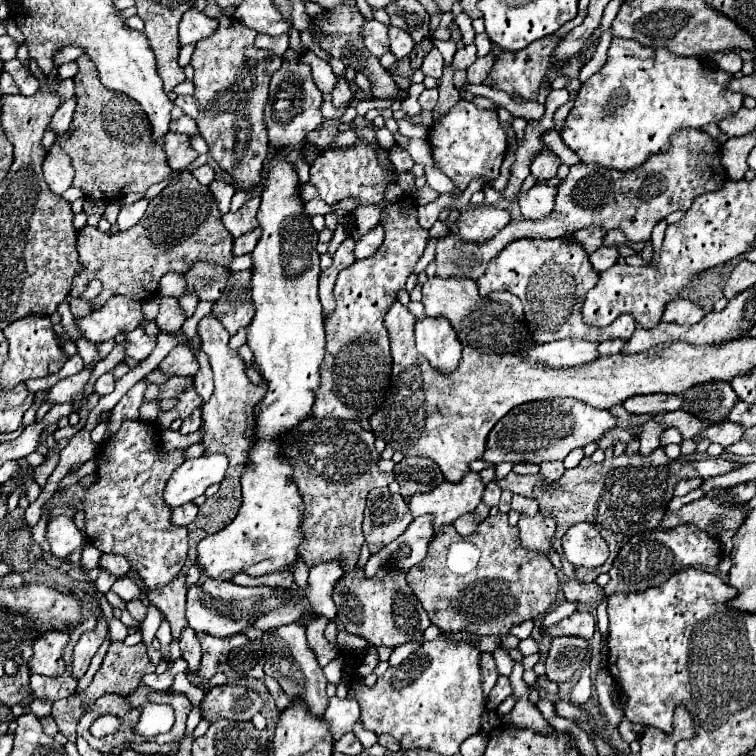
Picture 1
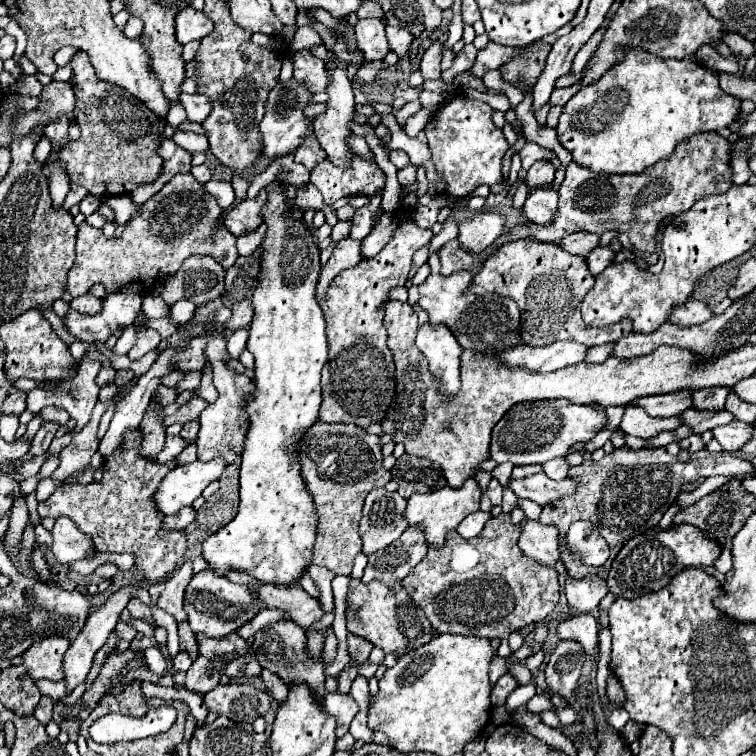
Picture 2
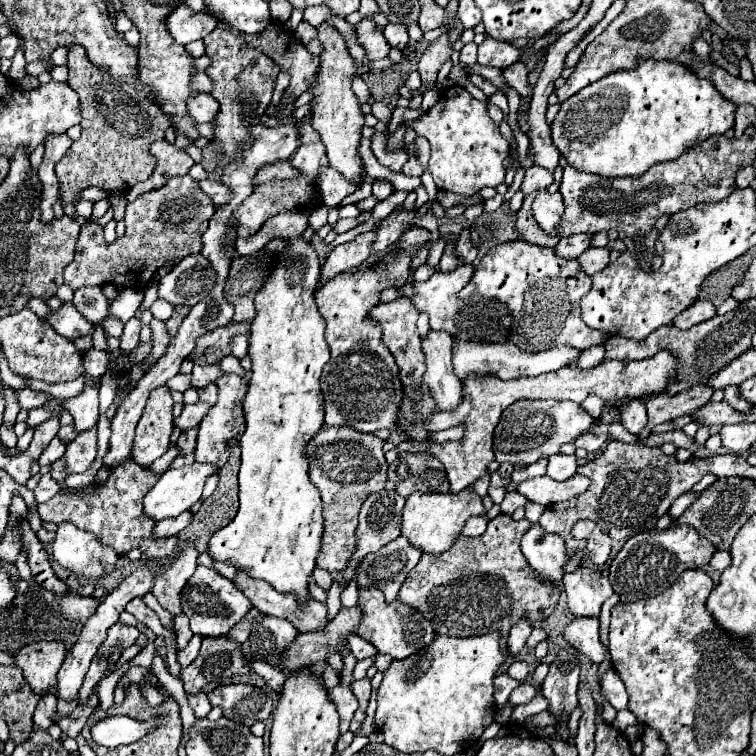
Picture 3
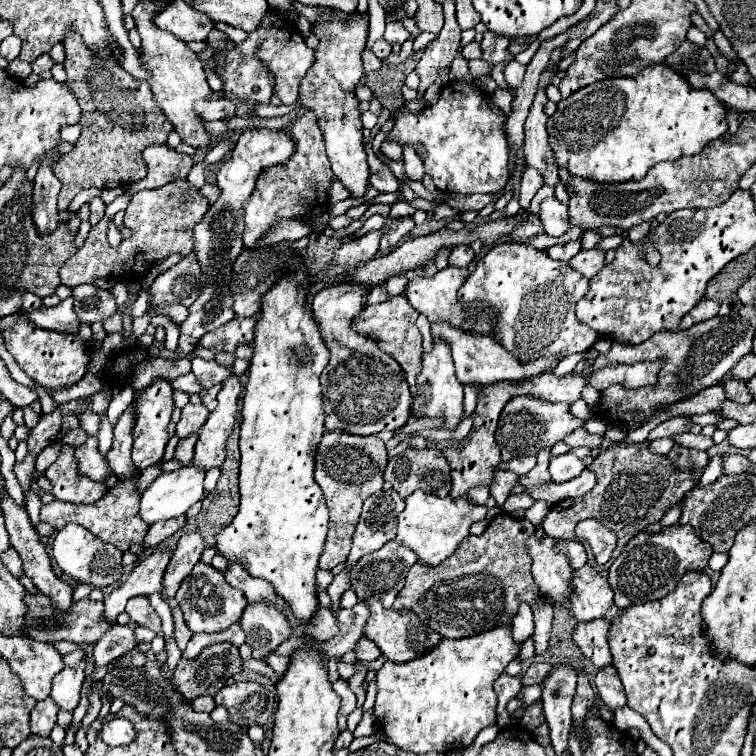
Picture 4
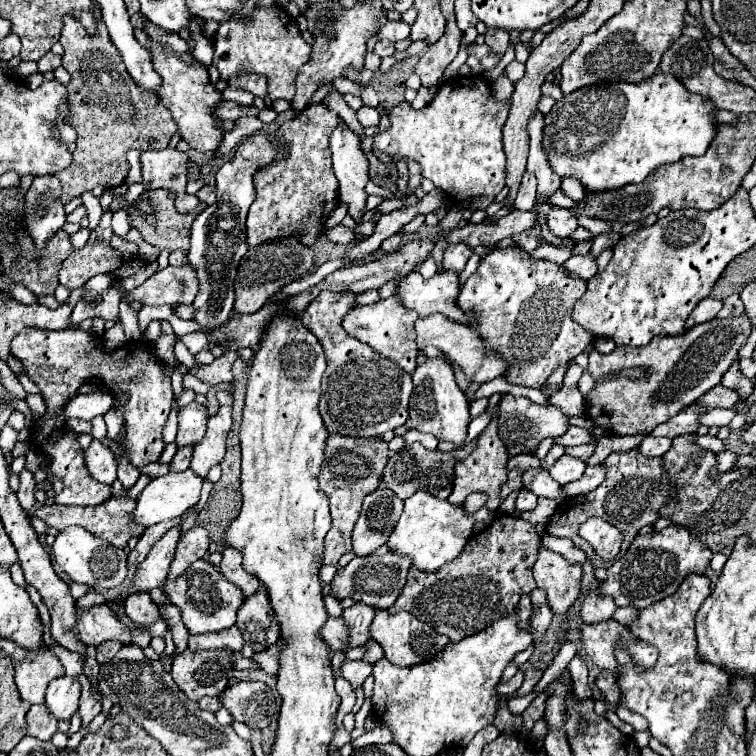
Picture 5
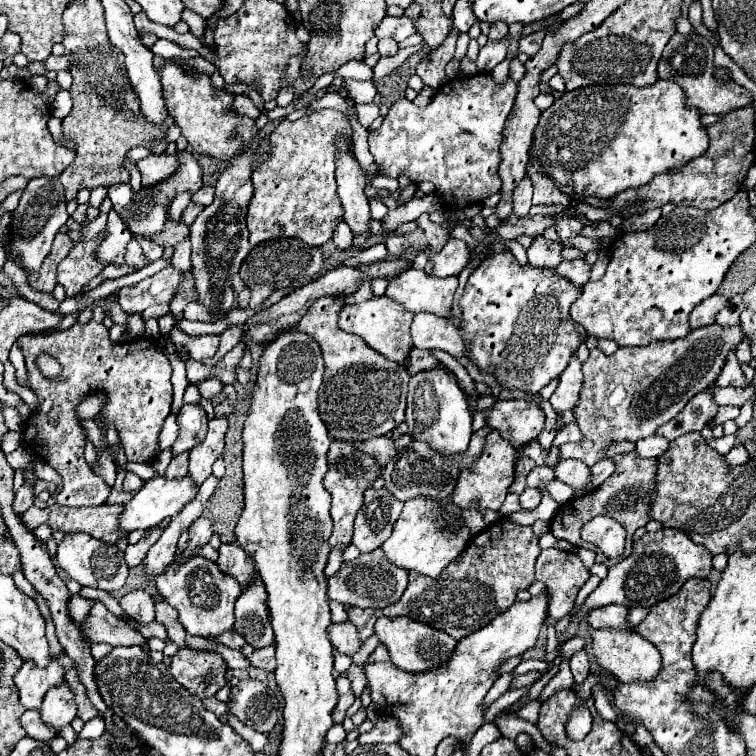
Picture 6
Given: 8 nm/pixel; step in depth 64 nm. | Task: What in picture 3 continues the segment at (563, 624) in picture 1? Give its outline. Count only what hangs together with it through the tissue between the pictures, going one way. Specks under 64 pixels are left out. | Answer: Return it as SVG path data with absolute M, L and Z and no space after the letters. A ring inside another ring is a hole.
M576 618L564 628L564 638L576 650L586 654L594 664L604 660L604 646L598 634L598 618Z

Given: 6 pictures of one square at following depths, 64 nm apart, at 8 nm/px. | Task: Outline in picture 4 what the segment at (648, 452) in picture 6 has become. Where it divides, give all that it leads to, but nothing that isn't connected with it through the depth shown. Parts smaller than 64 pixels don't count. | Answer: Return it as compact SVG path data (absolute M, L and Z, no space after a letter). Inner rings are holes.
M662 438L662 440L654 440L650 442L650 452L656 452L656 454L662 454L666 456L670 452L670 448L674 446L674 442L670 438Z

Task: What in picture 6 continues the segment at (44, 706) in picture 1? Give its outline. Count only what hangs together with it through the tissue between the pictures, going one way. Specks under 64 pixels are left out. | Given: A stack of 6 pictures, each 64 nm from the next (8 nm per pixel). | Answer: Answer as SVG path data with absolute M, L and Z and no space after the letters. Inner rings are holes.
M26 710L26 712L22 714L20 722L22 722L26 734L28 734L30 738L34 738L34 740L48 742L48 740L52 740L52 738L56 736L56 730L50 728L50 726L46 726L46 724L42 722L38 710Z

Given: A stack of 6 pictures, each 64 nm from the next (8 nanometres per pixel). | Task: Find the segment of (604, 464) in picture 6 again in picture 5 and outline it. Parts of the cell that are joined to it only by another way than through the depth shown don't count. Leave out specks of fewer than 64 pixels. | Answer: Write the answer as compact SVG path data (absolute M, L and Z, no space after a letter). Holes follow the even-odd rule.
M588 466L582 474L580 480L572 482L572 484L566 484L562 486L562 492L566 496L582 496L582 494L588 494L592 492L596 486L600 486L604 480L604 466Z

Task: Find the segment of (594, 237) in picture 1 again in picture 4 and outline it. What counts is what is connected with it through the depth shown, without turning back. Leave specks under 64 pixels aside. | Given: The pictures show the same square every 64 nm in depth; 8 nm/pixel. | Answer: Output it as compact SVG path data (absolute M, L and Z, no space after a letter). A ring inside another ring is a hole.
M574 240L574 242L568 242L568 244L556 244L556 246L552 246L552 248L546 250L546 252L548 252L554 260L568 262L568 260L574 258L580 250L582 250L582 240Z

